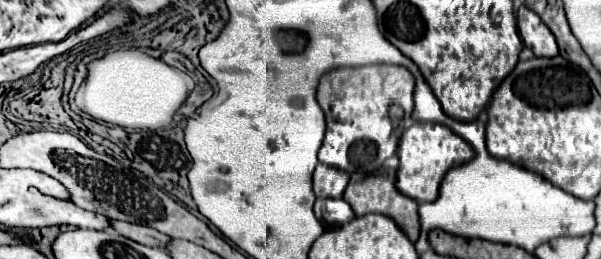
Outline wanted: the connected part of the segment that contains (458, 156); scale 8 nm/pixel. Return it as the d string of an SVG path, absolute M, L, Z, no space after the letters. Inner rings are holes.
M416 122L404 130L398 146L400 168L396 174L396 188L416 202L434 202L444 174L458 164L468 162L474 156L472 148L456 136L450 128L436 122Z

